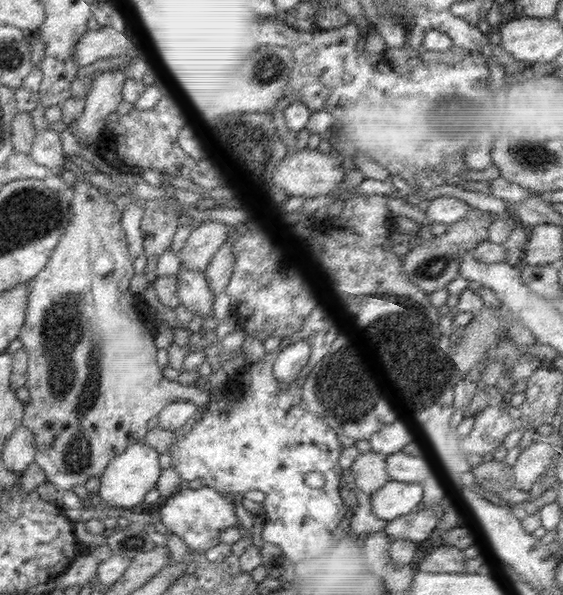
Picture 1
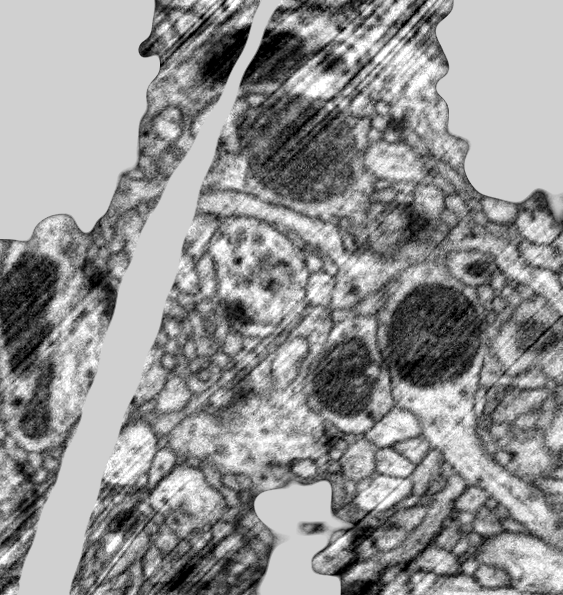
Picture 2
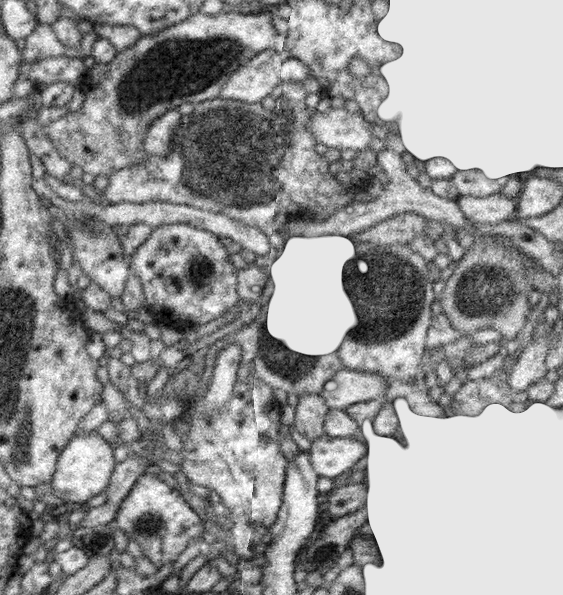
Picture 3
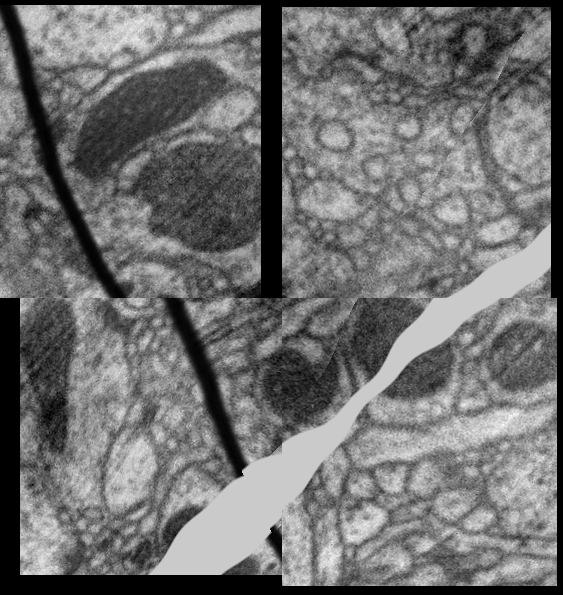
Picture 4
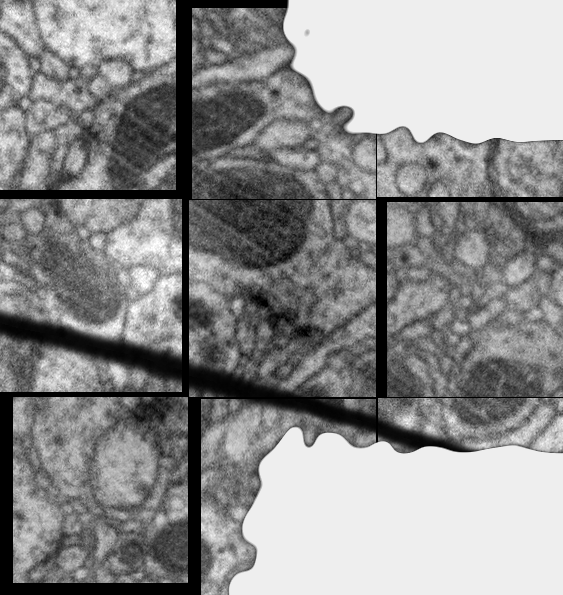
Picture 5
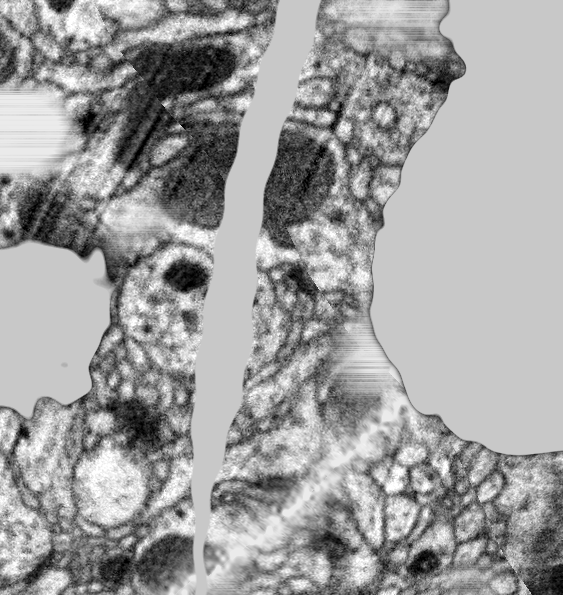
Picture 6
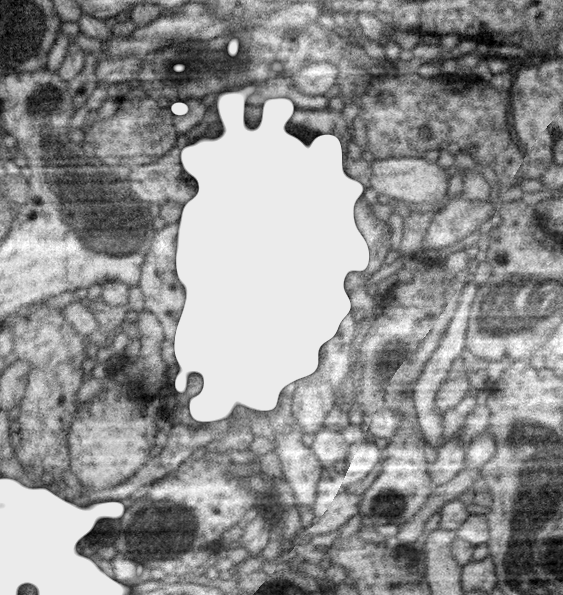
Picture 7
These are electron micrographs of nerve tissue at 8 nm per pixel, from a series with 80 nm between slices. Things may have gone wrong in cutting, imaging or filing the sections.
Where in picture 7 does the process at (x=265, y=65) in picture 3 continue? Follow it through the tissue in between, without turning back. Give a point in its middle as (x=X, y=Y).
(x=314, y=79)

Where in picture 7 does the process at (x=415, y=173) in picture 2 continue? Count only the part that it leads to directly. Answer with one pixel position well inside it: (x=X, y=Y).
(x=415, y=180)

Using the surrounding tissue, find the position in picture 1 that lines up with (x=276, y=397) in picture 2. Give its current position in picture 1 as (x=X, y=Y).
(x=277, y=407)

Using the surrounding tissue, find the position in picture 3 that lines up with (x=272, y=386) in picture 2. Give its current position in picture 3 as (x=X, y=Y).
(x=214, y=391)

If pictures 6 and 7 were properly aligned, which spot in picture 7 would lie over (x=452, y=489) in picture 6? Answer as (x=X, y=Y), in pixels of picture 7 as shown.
(x=419, y=436)

